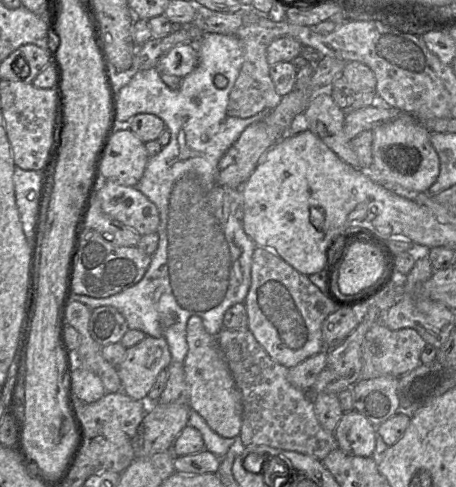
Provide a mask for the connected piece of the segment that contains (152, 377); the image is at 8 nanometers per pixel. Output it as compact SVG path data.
M146 336L127 348L125 359L117 368L122 392L132 399L146 402L158 374L167 369L171 362L166 340Z

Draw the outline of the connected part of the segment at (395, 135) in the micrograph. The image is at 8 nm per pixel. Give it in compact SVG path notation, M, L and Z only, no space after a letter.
M400 113L392 120L374 128L372 132L373 163L361 171L380 185L381 180L386 180L409 191L427 192L440 172L439 156L431 144L430 131L414 116Z

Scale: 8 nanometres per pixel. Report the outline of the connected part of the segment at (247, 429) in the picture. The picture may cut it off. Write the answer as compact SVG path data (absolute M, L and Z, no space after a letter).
M222 328L216 336L233 379L242 397L243 413L238 445L265 445L273 448L295 451L323 460L331 451L338 448L334 432L323 429L314 410L314 403L306 396L306 392L294 387L288 380L289 368L274 361L258 343L251 331L229 330Z

